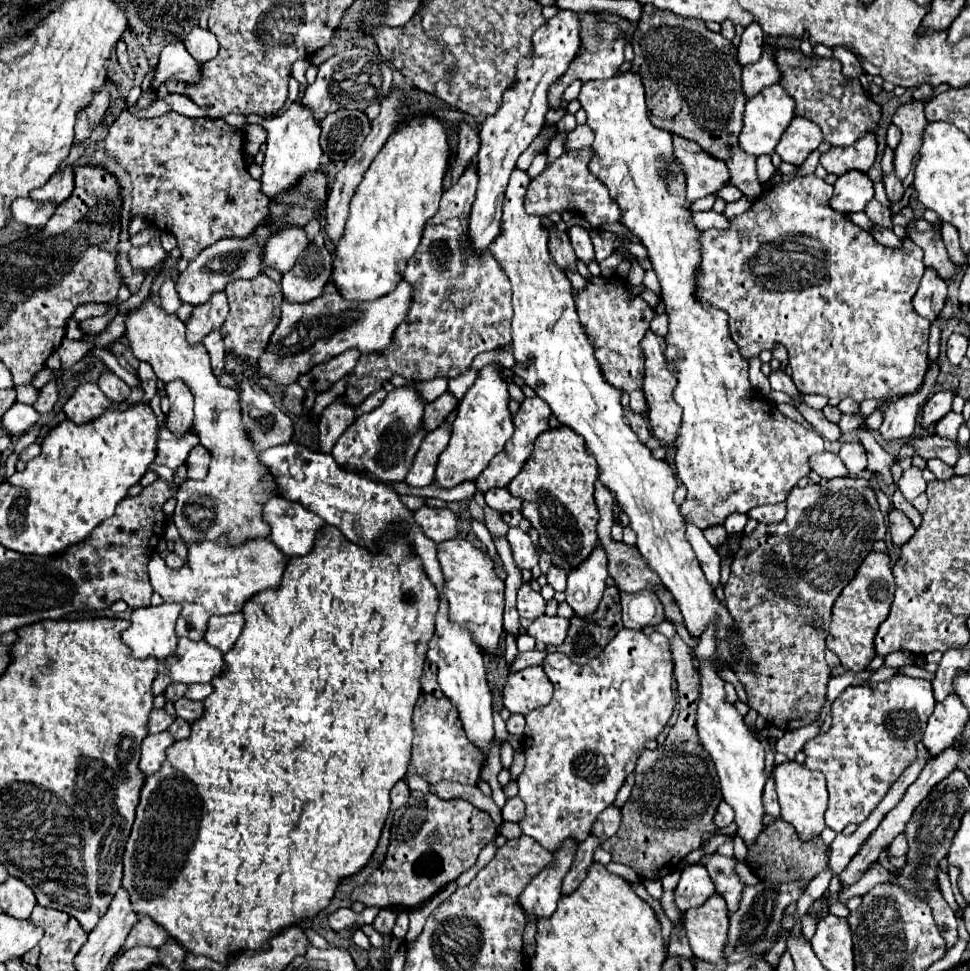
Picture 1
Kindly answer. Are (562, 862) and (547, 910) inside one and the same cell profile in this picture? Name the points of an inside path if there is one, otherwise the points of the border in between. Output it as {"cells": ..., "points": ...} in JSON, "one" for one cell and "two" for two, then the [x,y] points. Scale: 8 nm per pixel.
{"cells":"one","points":[[551,885]]}

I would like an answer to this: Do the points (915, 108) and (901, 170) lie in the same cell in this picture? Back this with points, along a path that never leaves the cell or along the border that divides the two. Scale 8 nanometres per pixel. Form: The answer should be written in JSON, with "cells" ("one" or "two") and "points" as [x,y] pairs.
{"cells":"one","points":[[913,139]]}

